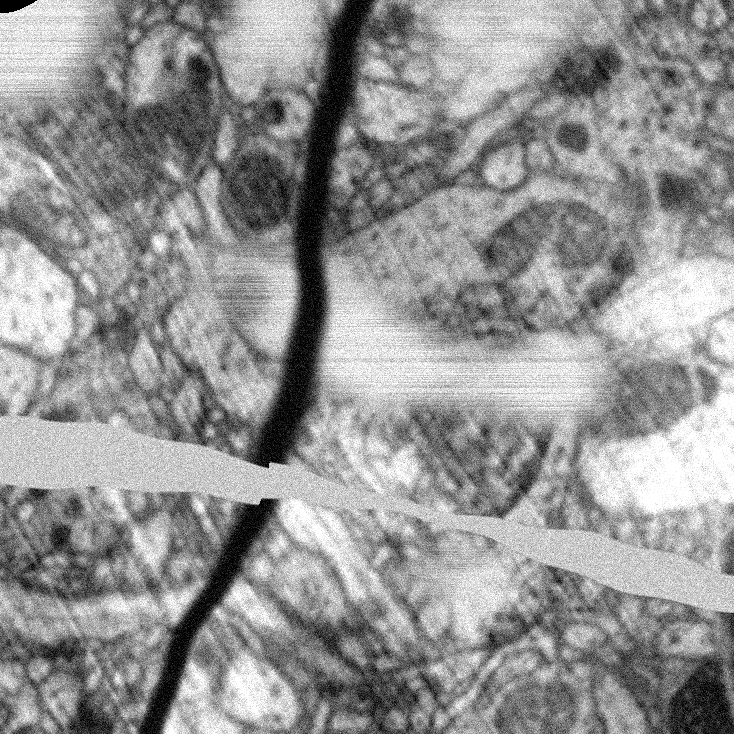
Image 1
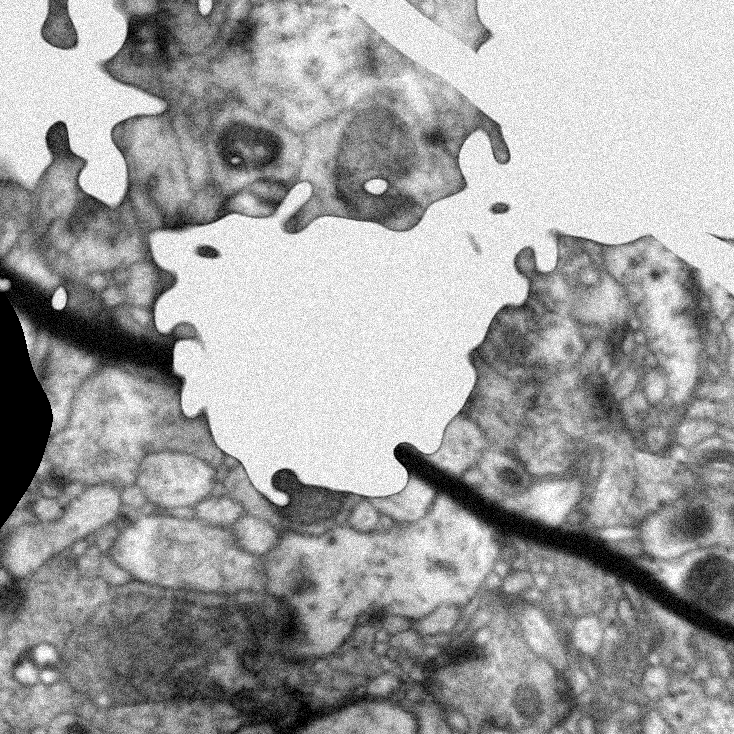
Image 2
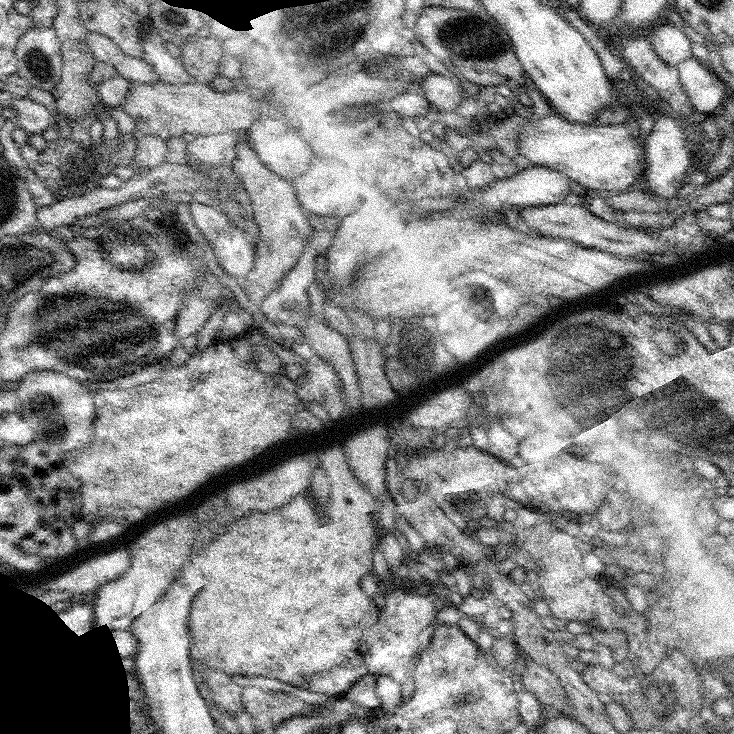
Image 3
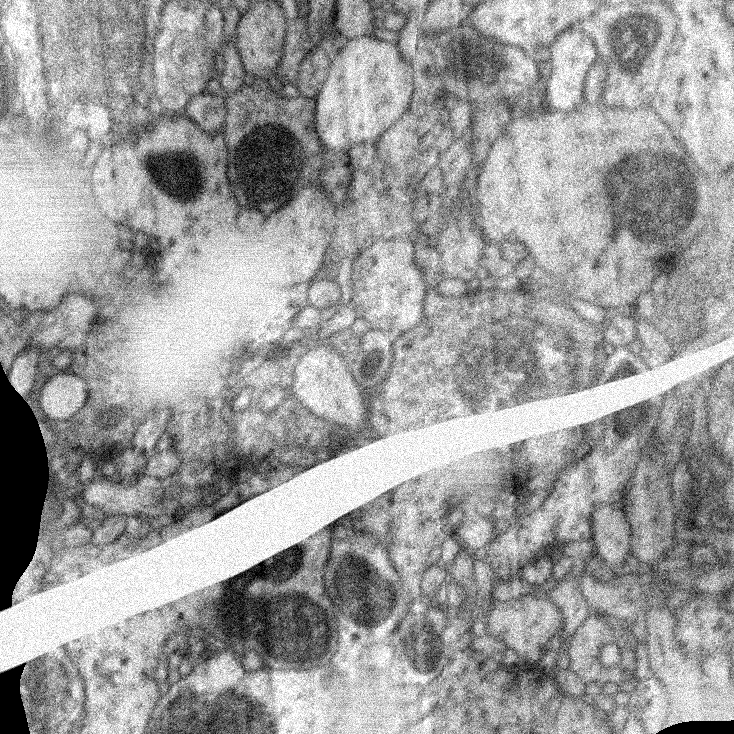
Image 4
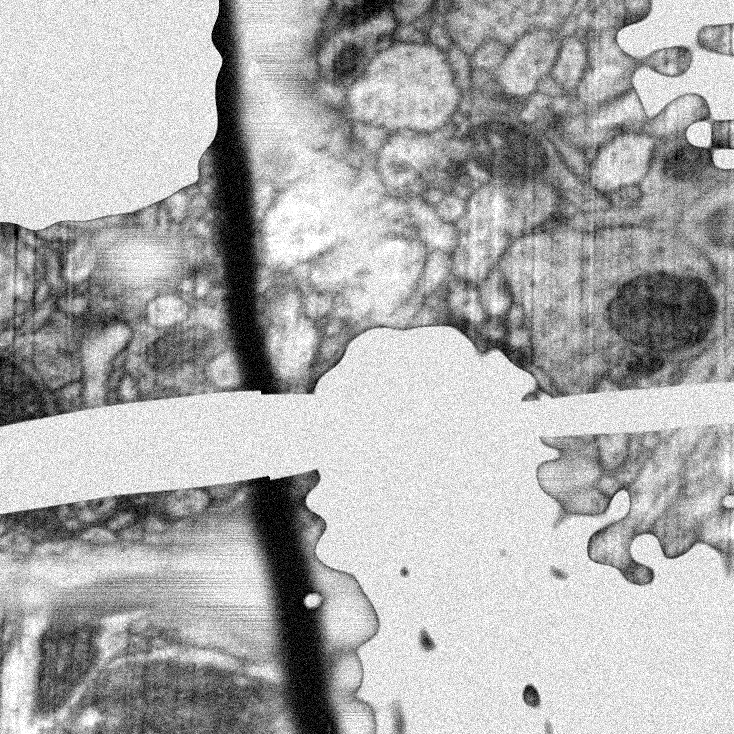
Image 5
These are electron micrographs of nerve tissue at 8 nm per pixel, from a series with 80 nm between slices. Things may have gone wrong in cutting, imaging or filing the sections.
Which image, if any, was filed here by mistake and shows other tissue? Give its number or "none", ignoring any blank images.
3

